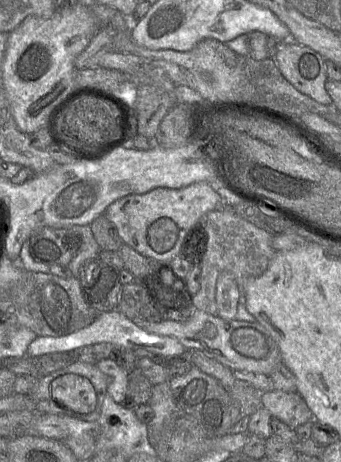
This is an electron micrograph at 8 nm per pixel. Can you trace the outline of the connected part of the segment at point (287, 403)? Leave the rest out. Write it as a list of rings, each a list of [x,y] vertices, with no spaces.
[[[273,389],[261,393],[262,407],[292,429],[313,419],[313,412],[297,392]]]

